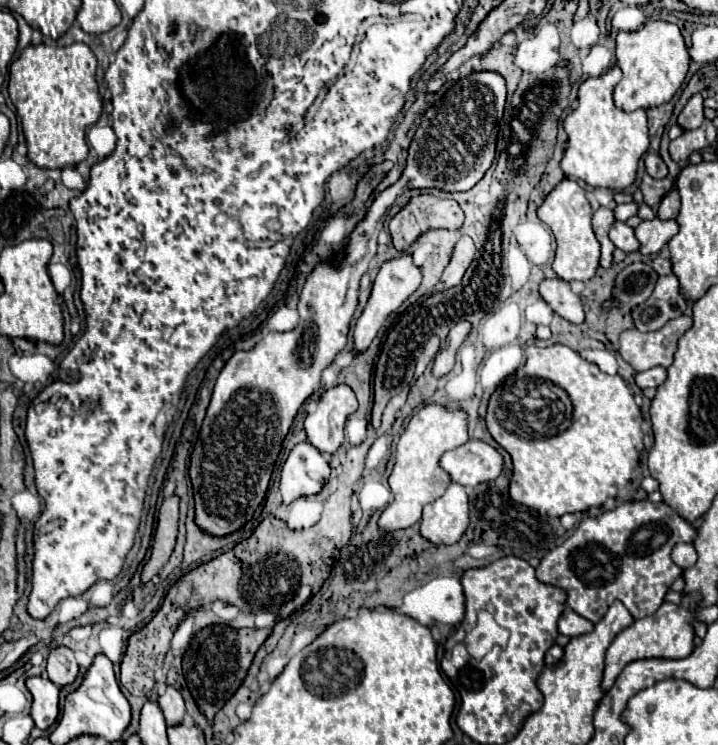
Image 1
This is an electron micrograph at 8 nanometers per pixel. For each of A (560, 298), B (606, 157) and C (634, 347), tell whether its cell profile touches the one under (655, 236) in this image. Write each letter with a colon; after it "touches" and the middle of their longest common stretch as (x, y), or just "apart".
A: apart
B: apart
C: apart

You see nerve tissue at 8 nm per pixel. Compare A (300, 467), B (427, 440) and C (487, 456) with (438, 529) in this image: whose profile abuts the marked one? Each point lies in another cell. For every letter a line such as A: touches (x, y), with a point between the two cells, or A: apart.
A: apart
B: touches (432, 502)
C: touches (459, 484)

